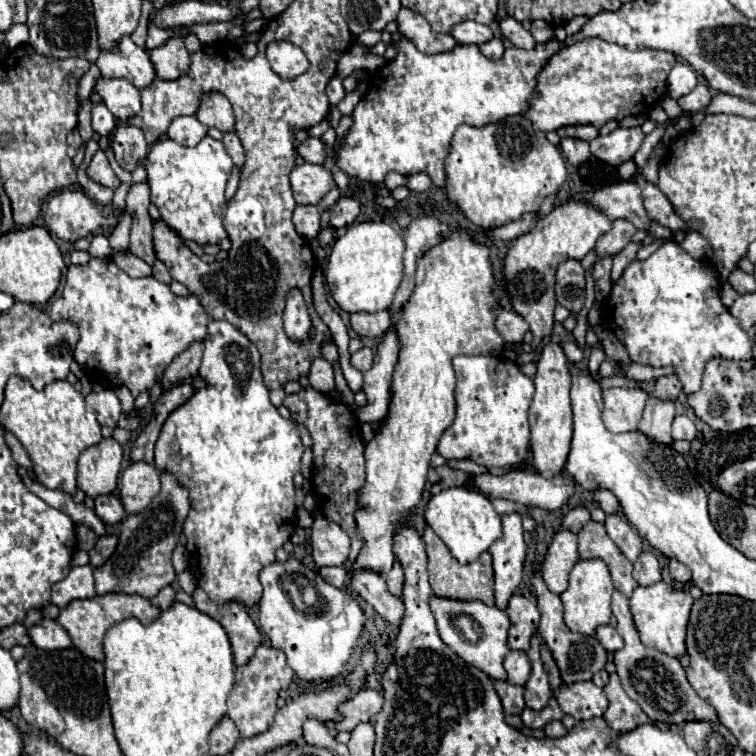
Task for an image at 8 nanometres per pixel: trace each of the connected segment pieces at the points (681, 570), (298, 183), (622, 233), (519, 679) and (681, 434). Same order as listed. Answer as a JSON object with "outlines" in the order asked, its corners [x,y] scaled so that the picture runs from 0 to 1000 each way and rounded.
{"outlines":[[[[888,741],[885,743],[885,757],[888,757],[890,767],[896,767],[896,770],[909,772],[914,767],[914,754],[906,746],[901,746],[898,741]]],[[[425,217],[390,220],[385,225],[385,251],[393,270],[422,270],[422,265],[443,246],[438,228]]],[[[811,291],[811,302],[798,310],[792,317],[790,317],[790,333],[792,333],[792,341],[798,339],[813,339],[819,336],[832,320],[835,320],[835,312],[843,307],[843,302],[832,294],[832,291]]],[[[676,860],[668,873],[665,881],[671,886],[671,902],[673,905],[687,905],[692,907],[702,892],[702,878],[697,873],[697,865],[689,860]]],[[[906,548],[893,550],[888,577],[890,577],[890,582],[909,582],[909,585],[914,585],[922,577],[922,569],[919,569],[917,556],[911,550],[906,550]]]]}

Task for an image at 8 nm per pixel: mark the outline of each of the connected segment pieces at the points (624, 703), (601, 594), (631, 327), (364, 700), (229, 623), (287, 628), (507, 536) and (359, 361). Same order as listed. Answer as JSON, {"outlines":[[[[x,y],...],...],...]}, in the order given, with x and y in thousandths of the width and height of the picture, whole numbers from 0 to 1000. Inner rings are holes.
{"outlines":[[[[808,892],[808,894],[806,894],[806,902],[800,905],[798,913],[800,913],[800,921],[803,921],[803,926],[806,926],[806,937],[803,937],[803,942],[798,944],[798,950],[803,952],[806,963],[808,963],[813,971],[832,968],[832,966],[843,963],[845,958],[861,955],[861,952],[856,950],[856,944],[845,937],[845,931],[837,929],[837,926],[824,915],[816,892]]],[[[766,741],[753,757],[753,775],[742,786],[742,796],[747,804],[747,825],[755,836],[784,841],[792,825],[803,825],[808,817],[808,786],[811,767],[803,757],[803,746],[798,741]]],[[[885,320],[866,331],[856,344],[837,344],[821,362],[816,373],[811,373],[808,392],[803,397],[803,434],[813,442],[813,447],[829,460],[829,468],[837,479],[861,484],[861,487],[893,487],[893,497],[898,500],[903,519],[914,521],[927,513],[930,487],[935,476],[946,471],[959,476],[993,476],[993,450],[988,439],[980,434],[978,423],[967,415],[967,410],[954,399],[951,392],[951,370],[946,357],[930,347],[919,344],[909,331],[898,323]]],[[[483,910],[451,934],[454,952],[446,958],[433,955],[433,963],[440,968],[448,968],[448,966],[464,968],[475,955],[488,955],[488,950],[496,947],[504,937],[507,937],[507,913]]],[[[263,775],[255,783],[255,794],[258,794],[258,804],[263,804],[266,810],[284,817],[303,839],[311,878],[319,881],[319,878],[329,876],[337,857],[345,852],[345,836],[340,833],[335,820],[329,817],[327,804],[311,794],[284,799],[276,794],[274,783],[269,783],[269,778],[263,778]]],[[[382,735],[377,743],[358,743],[345,751],[343,770],[348,775],[348,788],[343,794],[343,825],[348,836],[353,839],[358,854],[372,857],[380,868],[380,878],[390,886],[390,892],[409,902],[422,902],[440,897],[454,889],[454,881],[459,878],[467,854],[472,852],[478,841],[478,828],[483,820],[480,807],[475,807],[475,799],[456,786],[454,780],[433,772],[422,759],[403,751],[393,738]],[[374,759],[401,759],[403,765],[414,767],[414,775],[419,778],[419,786],[430,794],[427,810],[401,810],[388,802],[385,791],[372,778],[372,762]]],[[[676,677],[665,680],[665,709],[649,720],[647,730],[652,735],[655,754],[655,802],[668,804],[681,778],[692,765],[692,743],[697,720],[692,714],[692,680]]],[[[478,460],[470,468],[464,468],[464,484],[472,487],[475,492],[485,492],[493,481],[493,466],[491,460]]]]}

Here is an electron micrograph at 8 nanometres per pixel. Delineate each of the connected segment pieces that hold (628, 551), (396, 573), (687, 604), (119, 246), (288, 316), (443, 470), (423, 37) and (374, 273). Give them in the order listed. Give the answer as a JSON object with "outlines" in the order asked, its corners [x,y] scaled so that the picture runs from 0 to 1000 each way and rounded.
{"outlines":[[[[816,680],[803,683],[800,701],[803,701],[806,712],[819,722],[819,728],[835,743],[840,743],[843,735],[851,730],[851,714],[848,714],[845,704],[840,704],[840,698],[832,693],[832,688],[827,683],[816,683]]],[[[522,741],[517,757],[509,762],[512,767],[512,775],[517,780],[517,786],[522,788],[530,788],[530,780],[533,780],[533,767],[536,767],[536,757],[533,757],[533,749],[528,746],[528,741]]],[[[877,767],[864,775],[843,775],[832,791],[832,804],[840,820],[840,831],[848,841],[848,849],[853,854],[864,854],[880,862],[882,868],[906,865],[906,831],[911,823],[914,799],[917,799],[917,791],[911,783],[893,780]]],[[[165,280],[157,288],[157,296],[152,299],[152,304],[144,312],[144,323],[149,331],[168,331],[171,325],[171,302],[173,302],[173,286]]],[[[390,381],[382,386],[380,392],[380,405],[374,413],[374,429],[377,429],[377,439],[385,450],[406,450],[409,437],[411,437],[411,421],[406,415],[403,399],[398,386]]],[[[590,615],[579,618],[577,620],[578,627],[582,628],[583,636],[570,644],[569,652],[571,655],[579,653],[585,647],[590,644],[610,644],[618,634],[618,627],[610,622],[597,622]]],[[[530,11],[528,21],[525,21],[525,32],[528,32],[528,42],[536,50],[546,53],[546,58],[562,71],[597,69],[597,63],[602,63],[607,58],[597,45],[570,42],[565,26],[560,26],[560,21],[554,21],[552,16],[544,16],[541,11]]],[[[475,294],[462,299],[440,323],[430,360],[446,405],[462,415],[512,410],[533,368],[533,331],[533,312],[512,294]]]]}

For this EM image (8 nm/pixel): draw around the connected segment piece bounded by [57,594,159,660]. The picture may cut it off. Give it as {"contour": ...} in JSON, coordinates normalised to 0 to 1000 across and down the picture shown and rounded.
{"contour":[[[136,786],[126,791],[112,794],[97,794],[89,804],[83,804],[75,815],[75,825],[86,831],[86,836],[94,841],[97,854],[110,862],[112,868],[120,868],[123,873],[136,873],[136,839],[155,823],[163,823],[168,817],[181,817],[187,823],[200,823],[210,815],[210,807],[197,799],[194,791],[181,786]]]}

